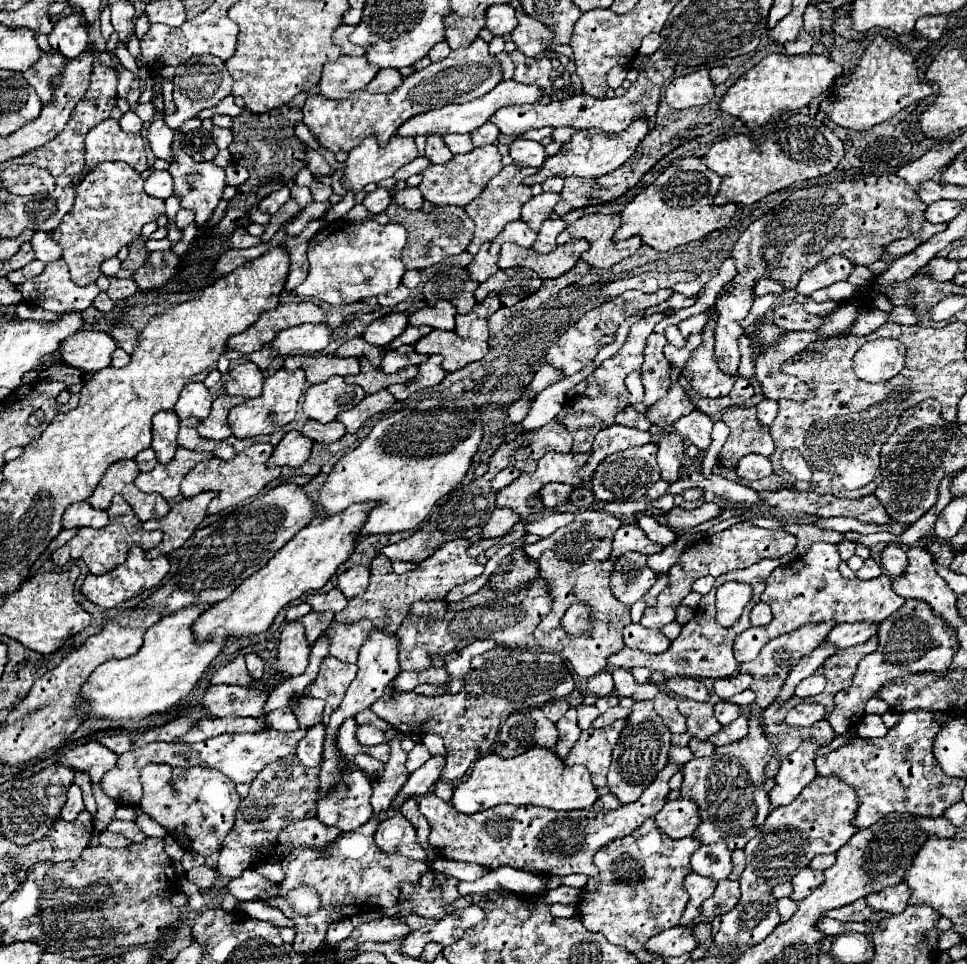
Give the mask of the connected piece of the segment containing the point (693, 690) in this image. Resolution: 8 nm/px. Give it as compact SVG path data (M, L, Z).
M672 677L666 681L668 689L678 695L678 697L686 697L686 699L694 699L694 701L708 701L710 699L710 691L708 687L700 681L700 679L690 679L690 677Z

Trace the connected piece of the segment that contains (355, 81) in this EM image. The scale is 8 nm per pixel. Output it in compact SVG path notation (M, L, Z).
M342 55L334 63L326 63L322 79L318 83L318 95L328 99L346 99L356 91L366 89L366 85L376 77L378 69L366 61L366 57L346 57Z

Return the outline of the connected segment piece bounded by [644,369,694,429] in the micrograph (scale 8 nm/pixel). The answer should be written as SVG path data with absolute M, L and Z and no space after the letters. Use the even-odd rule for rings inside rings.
M672 369L672 389L668 391L668 395L664 399L660 399L654 407L650 407L644 413L648 417L648 421L652 425L656 425L658 429L666 429L666 427L674 425L680 417L688 415L694 409L690 397L676 383L676 377L678 375L680 375L680 371L678 369Z

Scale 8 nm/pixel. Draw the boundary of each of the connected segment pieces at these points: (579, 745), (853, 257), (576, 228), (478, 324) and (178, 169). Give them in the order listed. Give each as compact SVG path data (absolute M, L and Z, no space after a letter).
M620 719L620 721L614 721L606 729L586 729L586 731L582 731L580 739L572 747L572 751L564 759L564 763L568 767L582 763L592 775L592 785L596 789L604 787L606 785L606 773L608 773L608 767L610 767L612 749L618 741L618 735L622 733L622 729L626 725L628 725L628 721Z
M884 175L882 179L880 177L862 177L862 179L846 181L846 183L826 183L826 185L794 189L792 195L782 205L778 205L770 213L766 213L764 217L754 221L750 227L746 227L746 231L740 235L738 243L732 249L732 257L736 259L738 275L730 281L732 293L716 299L716 307L720 313L720 319L716 323L716 345L714 345L718 367L724 369L726 373L738 373L738 363L740 363L738 339L740 339L740 335L746 333L746 329L742 327L742 319L748 315L748 311L752 307L752 285L756 283L756 279L760 279L760 277L778 279L778 283L784 285L784 289L794 289L798 285L802 273L814 269L820 261L824 261L836 253L848 257L854 265L874 263L880 259L882 247L886 247L890 241L906 239L906 237L912 237L918 241L928 241L934 233L940 233L948 227L946 223L940 223L940 225L928 223L924 217L924 211L926 211L926 205L916 197L914 189L898 175Z
M584 215L572 225L568 225L558 235L558 245L568 243L570 239L586 239L590 243L590 249L582 253L582 259L588 265L594 267L612 267L614 263L620 263L622 259L636 253L636 249L642 245L640 237L630 237L626 241L614 241L614 233L620 227L620 215Z
M476 319L466 339L458 337L454 331L434 329L432 333L416 341L414 349L426 355L440 353L444 357L442 367L446 371L458 371L464 365L478 361L488 353L488 323L486 319Z
M182 131L174 133L174 143L172 143L172 157L174 161L170 163L168 171L174 177L174 193L182 197L180 205L186 209L192 209L196 213L196 223L202 227L212 211L216 209L218 201L222 199L222 191L224 191L224 169L214 169L212 163L196 163L194 159L190 159L184 151L182 151Z

